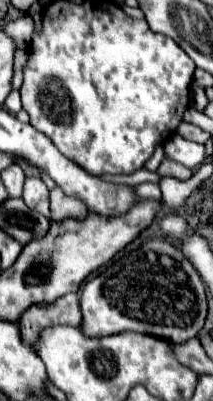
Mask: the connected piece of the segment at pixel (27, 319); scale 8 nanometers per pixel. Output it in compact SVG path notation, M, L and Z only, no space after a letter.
M67 293L65 297L61 297L51 305L29 307L19 321L19 329L21 329L23 341L27 345L35 345L43 329L55 327L55 325L77 327L79 323L81 323L81 311L79 311L77 293Z

